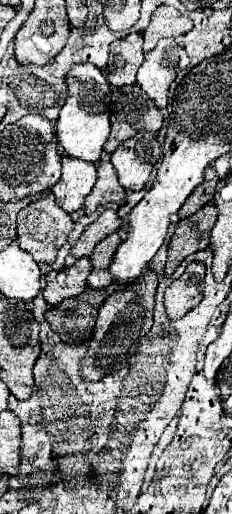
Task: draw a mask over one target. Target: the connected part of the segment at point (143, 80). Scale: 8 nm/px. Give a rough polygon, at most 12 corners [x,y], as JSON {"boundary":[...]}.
{"boundary":[[145,54],[137,84],[157,108],[167,106],[169,68]]}

